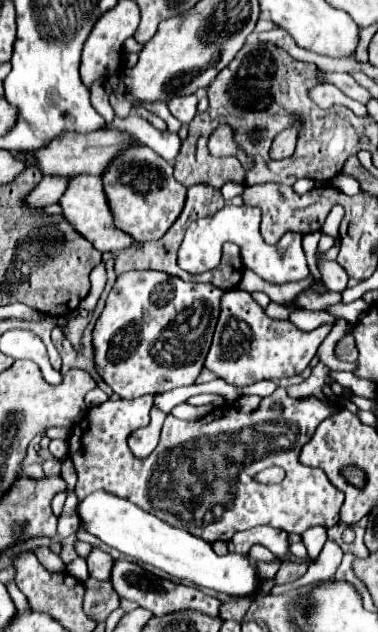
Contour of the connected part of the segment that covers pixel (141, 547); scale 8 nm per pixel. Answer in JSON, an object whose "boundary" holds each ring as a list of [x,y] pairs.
{"boundary":[[[95,491],[87,495],[77,503],[75,513],[79,515],[83,529],[87,533],[99,537],[103,543],[121,551],[123,555],[149,563],[173,577],[187,579],[199,587],[209,587],[209,589],[227,593],[231,597],[243,597],[259,591],[261,587],[255,565],[245,555],[227,553],[225,557],[219,557],[213,553],[211,543],[199,537],[193,537],[183,529],[167,525],[155,515],[143,511],[141,507],[133,505],[127,499],[111,495],[109,491]]]}

